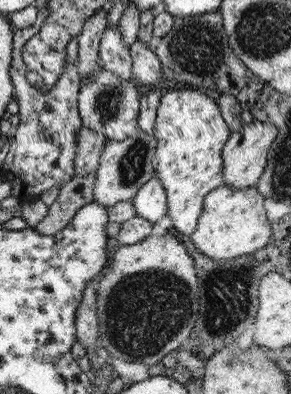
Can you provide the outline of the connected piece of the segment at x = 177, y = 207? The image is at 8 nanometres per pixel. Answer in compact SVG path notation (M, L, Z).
M174 89L161 95L156 108L152 133L157 141L153 155L153 169L164 188L167 203L166 214L176 233L188 236L194 232L204 196L223 184L221 149L229 138L229 134L230 131L220 115L217 101L208 97L207 94L200 93L197 89Z

